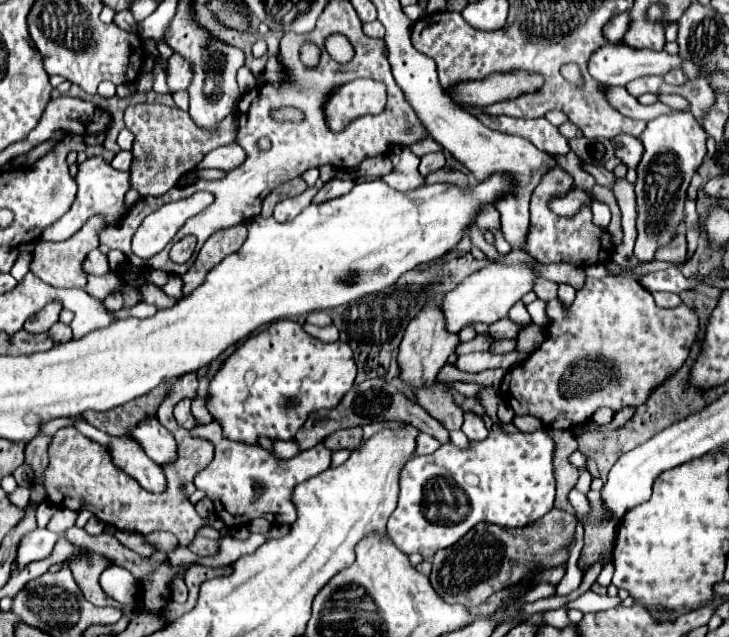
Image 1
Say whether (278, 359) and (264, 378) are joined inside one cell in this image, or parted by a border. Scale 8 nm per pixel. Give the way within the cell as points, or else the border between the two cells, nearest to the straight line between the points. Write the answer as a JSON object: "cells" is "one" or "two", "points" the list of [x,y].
{"cells":"one","points":[[266,378]]}

